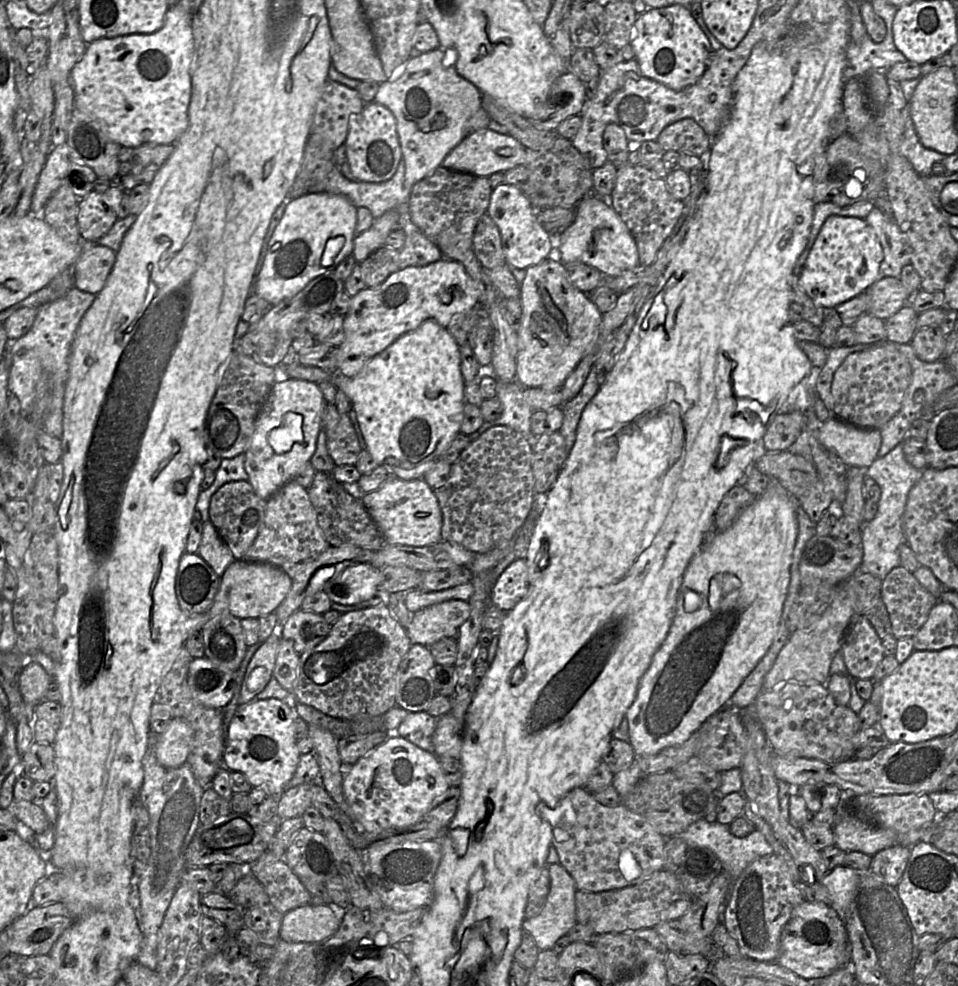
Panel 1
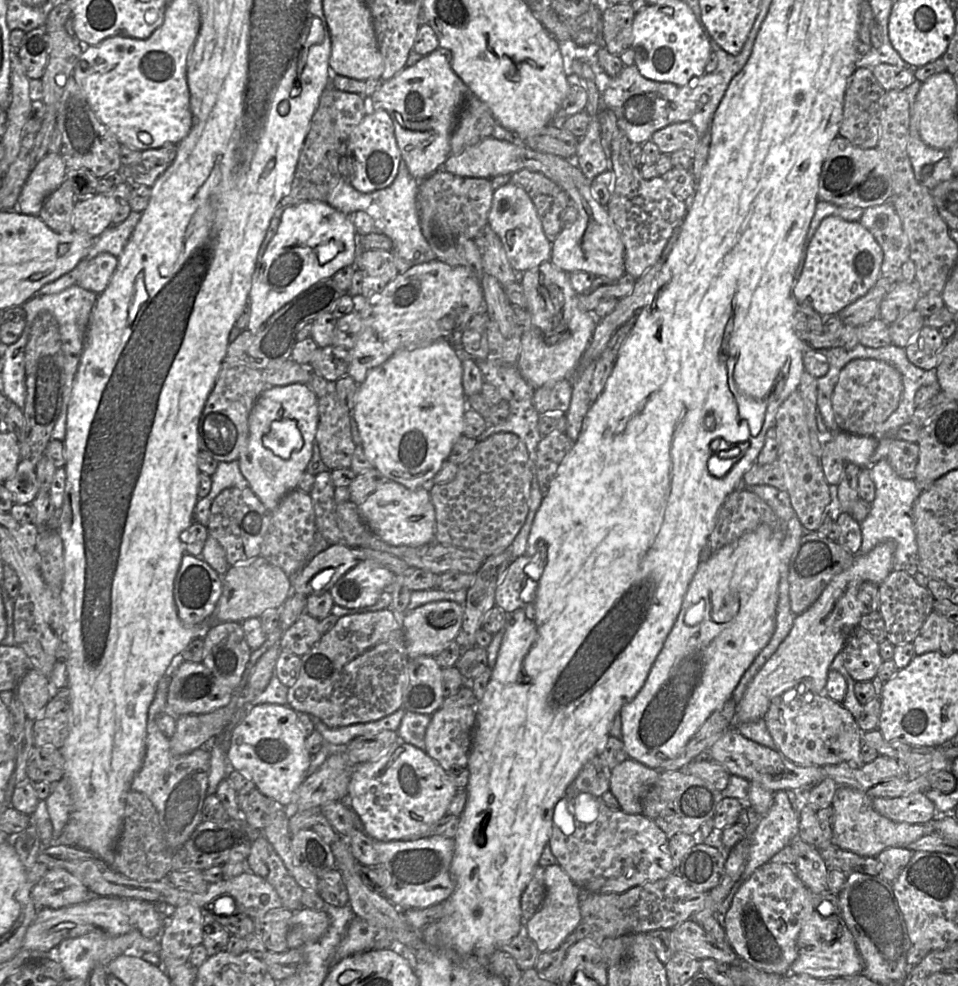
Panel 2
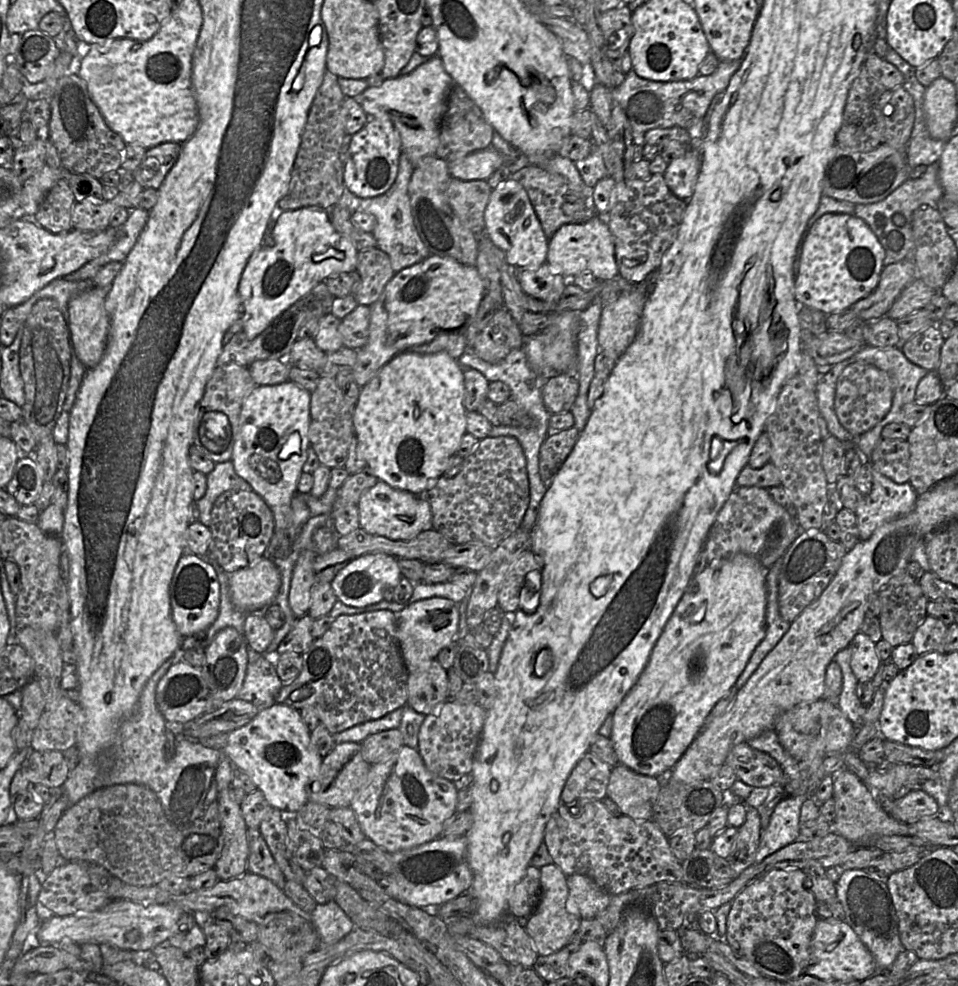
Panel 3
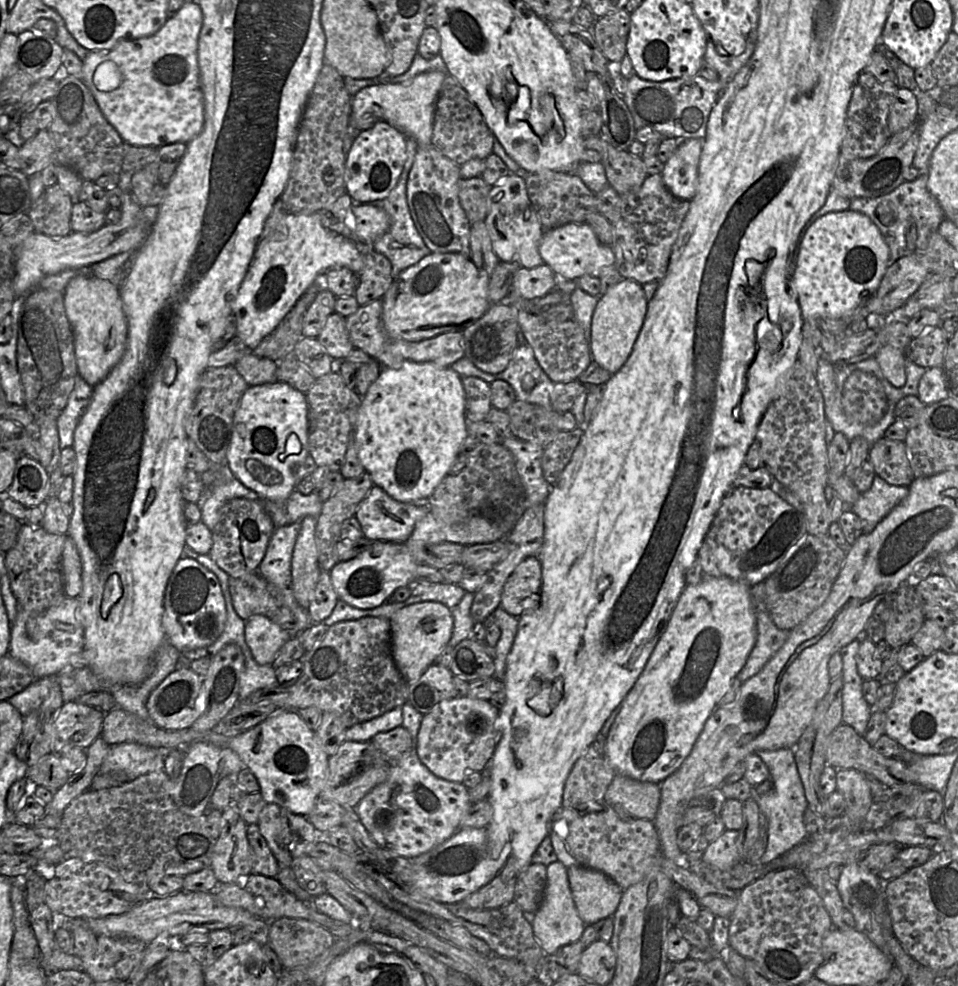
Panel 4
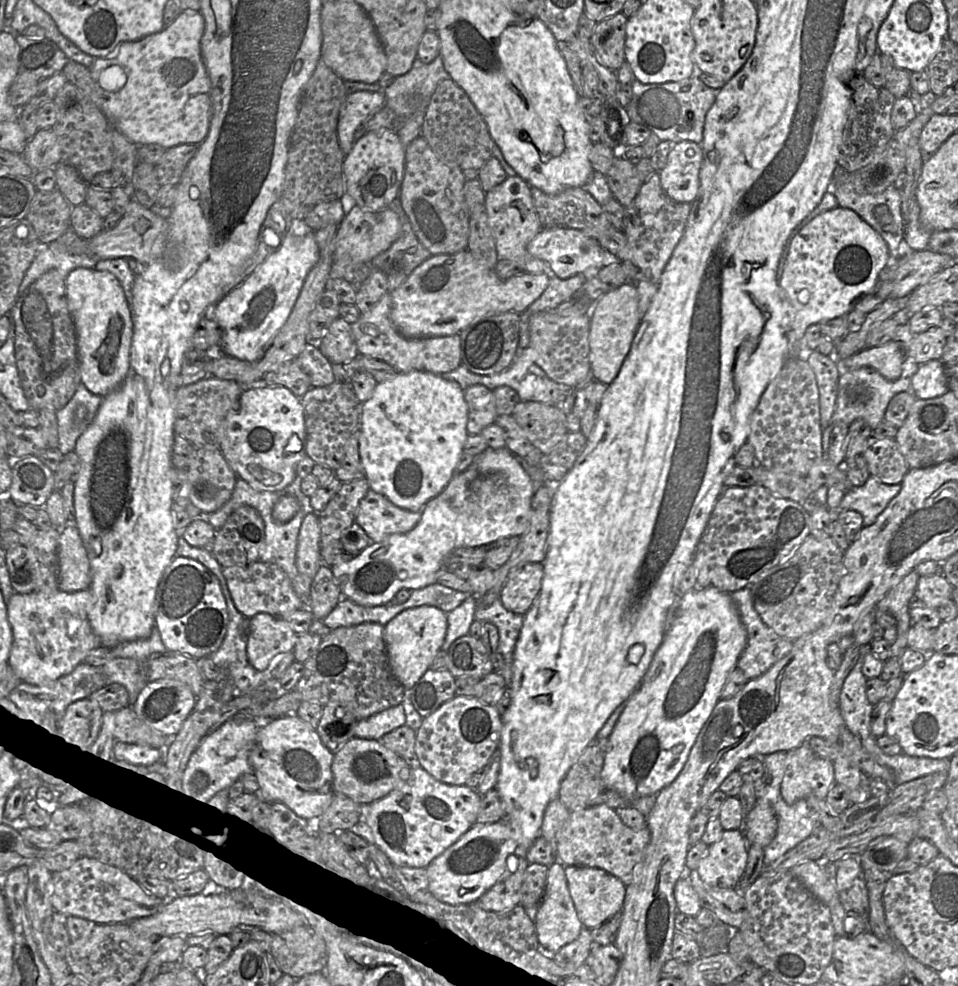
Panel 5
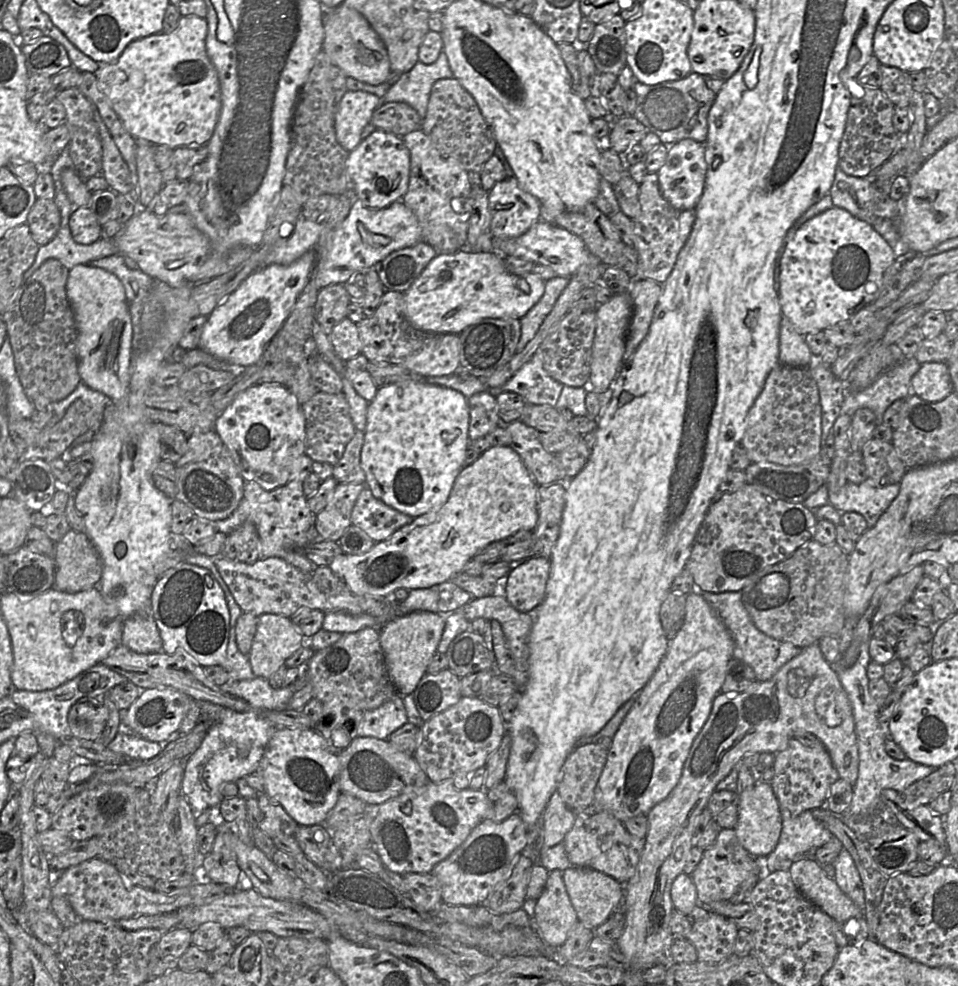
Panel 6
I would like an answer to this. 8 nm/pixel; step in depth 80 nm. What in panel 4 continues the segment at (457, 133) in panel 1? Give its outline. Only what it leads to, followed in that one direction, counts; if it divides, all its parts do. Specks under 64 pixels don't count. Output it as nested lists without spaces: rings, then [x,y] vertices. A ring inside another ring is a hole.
[[[429,71],[404,83],[388,82],[362,88],[351,99],[350,127],[352,122],[358,121],[364,114],[371,113],[404,135],[414,138],[418,147],[432,145],[435,104],[446,75],[440,71]]]

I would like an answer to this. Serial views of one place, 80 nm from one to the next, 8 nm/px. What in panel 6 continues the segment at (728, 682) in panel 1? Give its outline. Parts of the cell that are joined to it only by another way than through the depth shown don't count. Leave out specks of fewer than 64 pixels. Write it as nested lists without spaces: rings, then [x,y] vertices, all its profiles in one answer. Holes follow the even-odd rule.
[[[689,592],[682,627],[670,639],[668,650],[658,669],[639,692],[634,705],[612,738],[607,762],[596,788],[597,812],[607,811],[624,822],[637,815],[647,815],[671,793],[680,780],[693,741],[707,721],[715,697],[721,692],[733,650],[733,638],[710,604],[701,594]]]

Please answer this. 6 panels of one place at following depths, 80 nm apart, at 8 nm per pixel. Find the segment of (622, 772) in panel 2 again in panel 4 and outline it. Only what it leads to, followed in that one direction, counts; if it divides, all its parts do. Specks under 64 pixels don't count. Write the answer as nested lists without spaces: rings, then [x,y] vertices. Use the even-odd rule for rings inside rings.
[[[616,772],[605,793],[604,801],[611,806],[622,806],[633,818],[653,821],[660,798],[660,784],[638,781]]]

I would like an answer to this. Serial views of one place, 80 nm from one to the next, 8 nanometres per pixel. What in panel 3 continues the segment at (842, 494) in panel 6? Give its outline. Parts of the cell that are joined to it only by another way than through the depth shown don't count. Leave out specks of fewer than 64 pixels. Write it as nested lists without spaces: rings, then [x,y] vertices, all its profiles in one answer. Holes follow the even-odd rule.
[[[872,468],[872,490],[855,511],[860,540],[867,540],[883,523],[908,515],[915,508],[918,493],[909,482],[898,484]]]

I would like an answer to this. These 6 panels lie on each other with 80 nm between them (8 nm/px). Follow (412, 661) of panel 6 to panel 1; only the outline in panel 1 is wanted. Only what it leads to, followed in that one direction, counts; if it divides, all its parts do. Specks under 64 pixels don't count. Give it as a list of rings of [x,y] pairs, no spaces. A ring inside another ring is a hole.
[[[448,600],[416,611],[410,624],[405,627],[412,644],[430,647],[442,638],[456,638],[460,626],[470,615],[470,604],[463,600]]]

